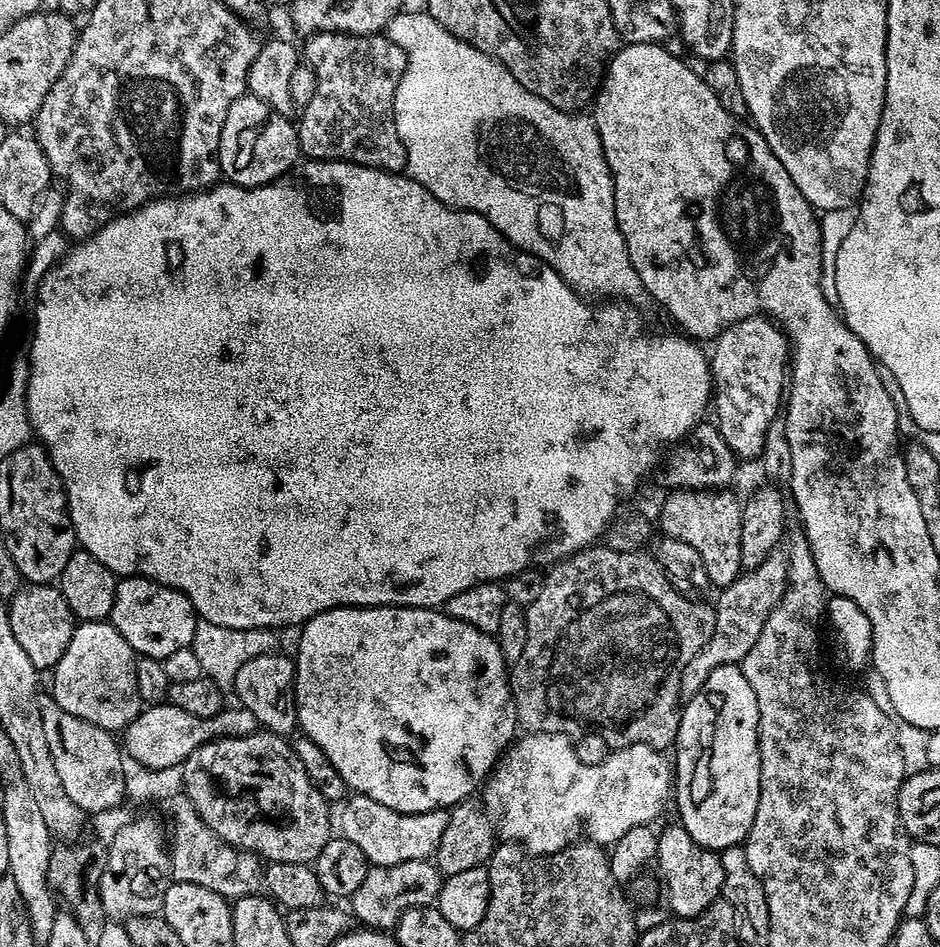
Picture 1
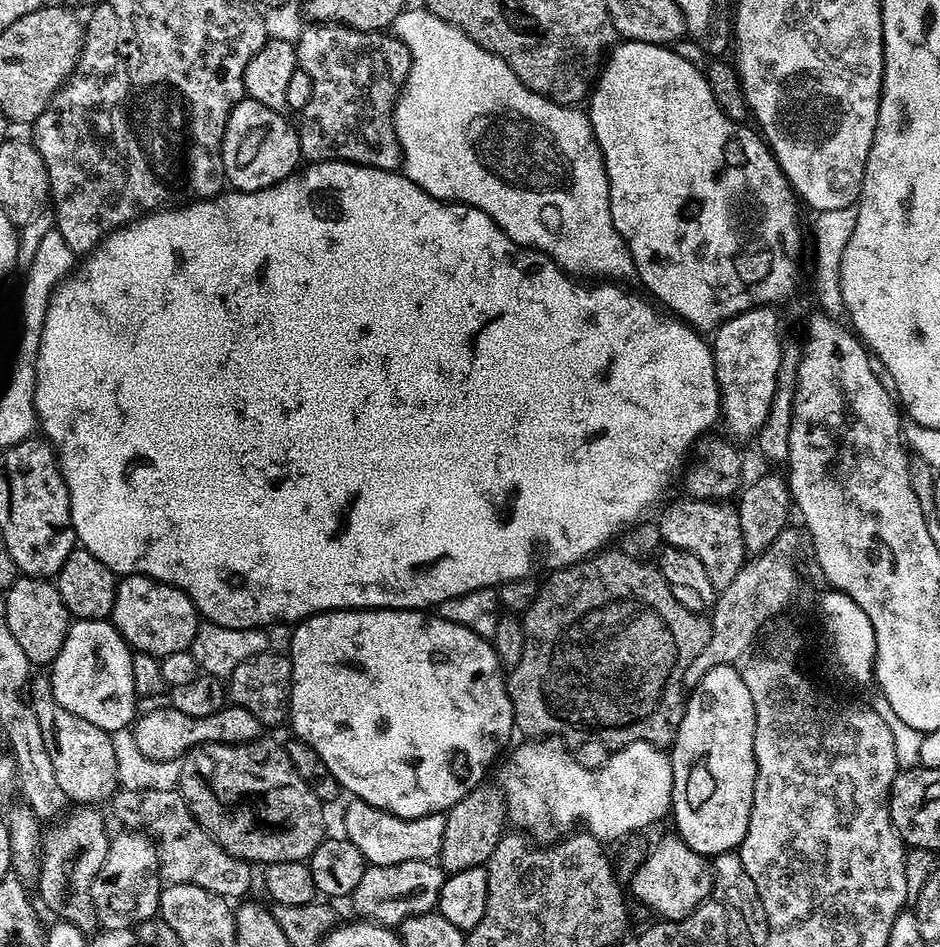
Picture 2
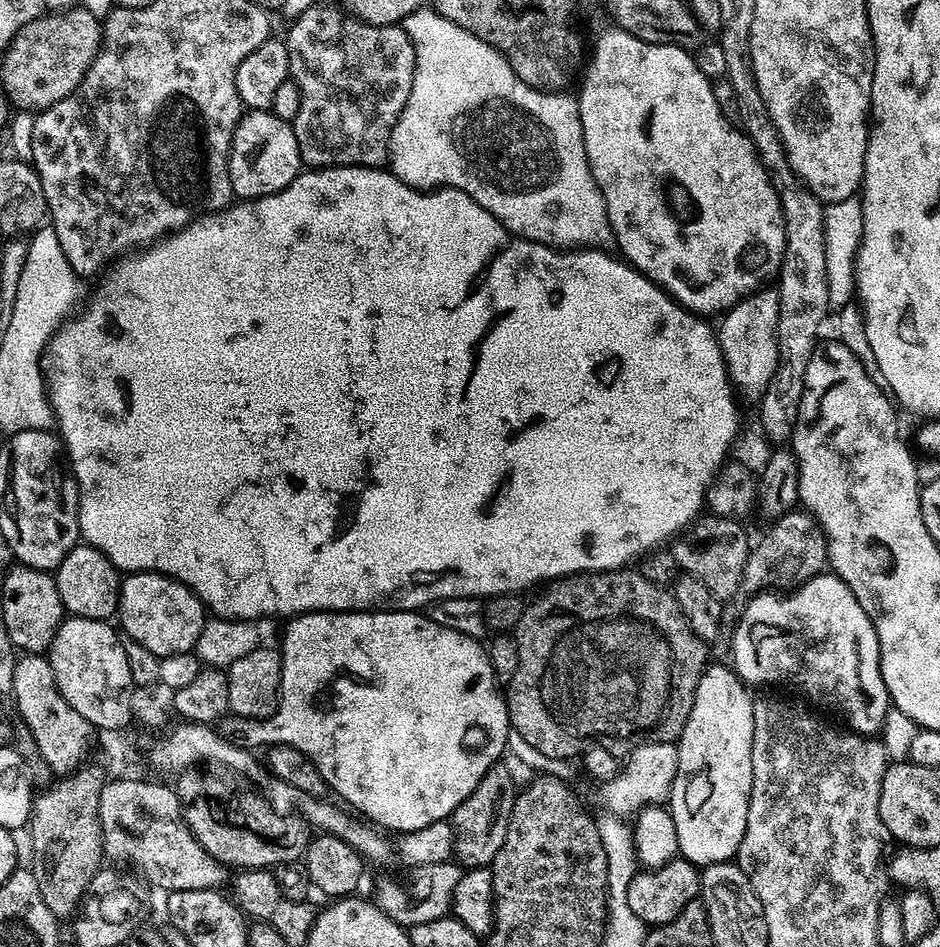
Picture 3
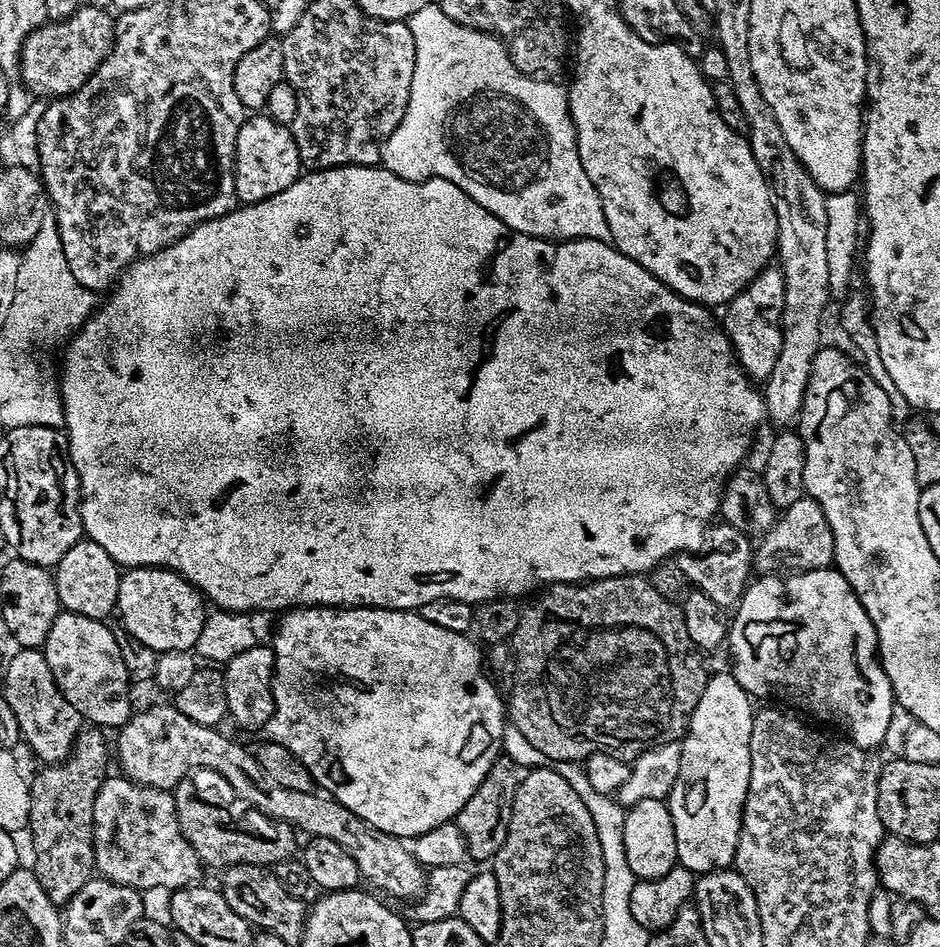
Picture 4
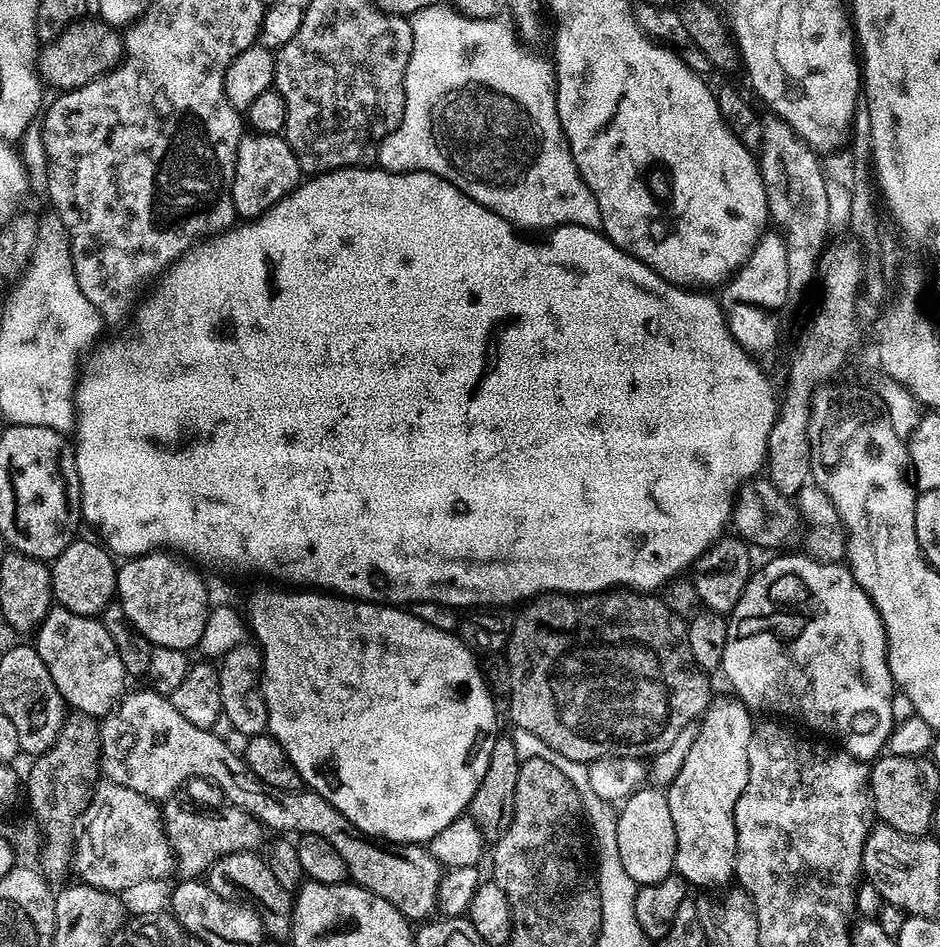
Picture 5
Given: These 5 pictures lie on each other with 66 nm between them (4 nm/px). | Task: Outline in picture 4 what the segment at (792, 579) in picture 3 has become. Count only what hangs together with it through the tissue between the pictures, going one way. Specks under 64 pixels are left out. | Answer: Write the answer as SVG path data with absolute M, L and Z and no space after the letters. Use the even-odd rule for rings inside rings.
M807 494L777 515L774 527L759 537L754 548L754 568L760 574L780 574L785 570L792 574L809 572L829 567L833 560L834 534L830 522L826 522L822 506Z

